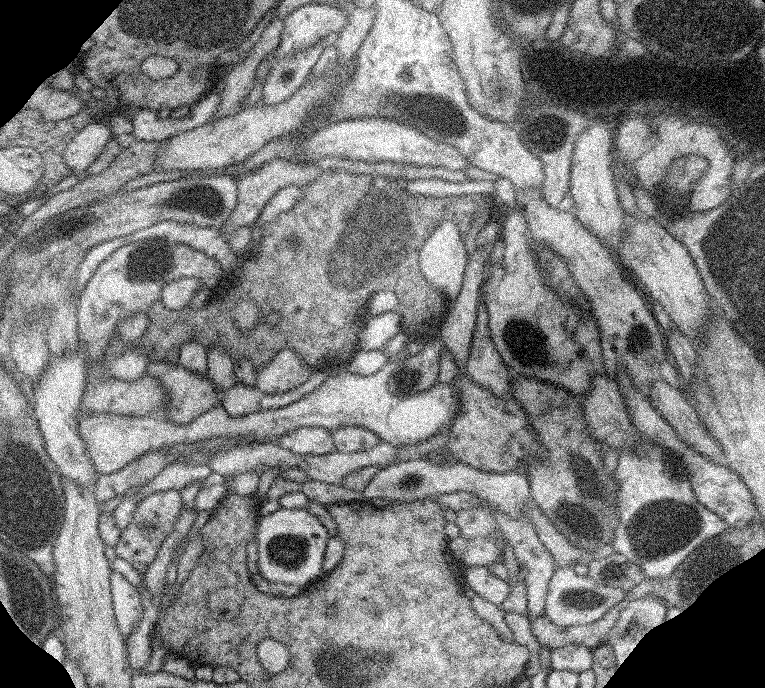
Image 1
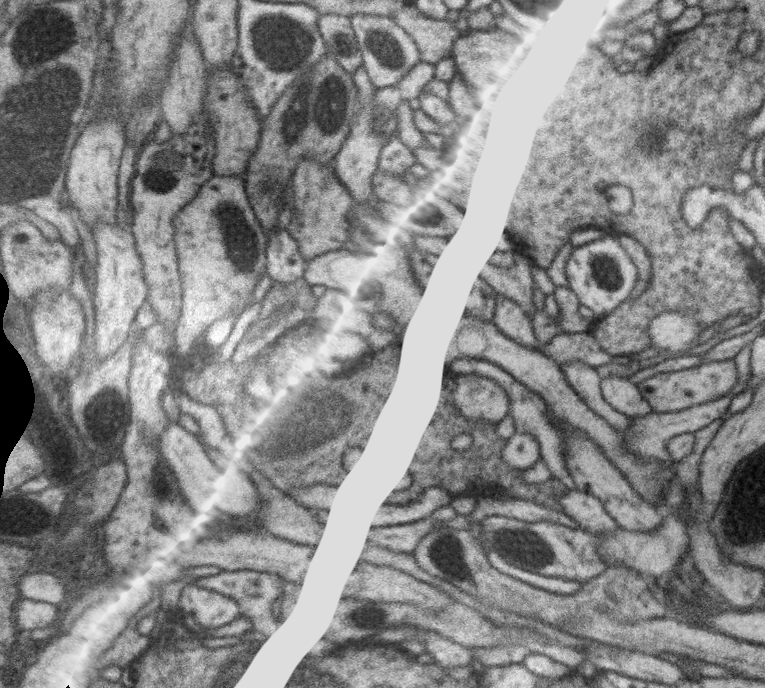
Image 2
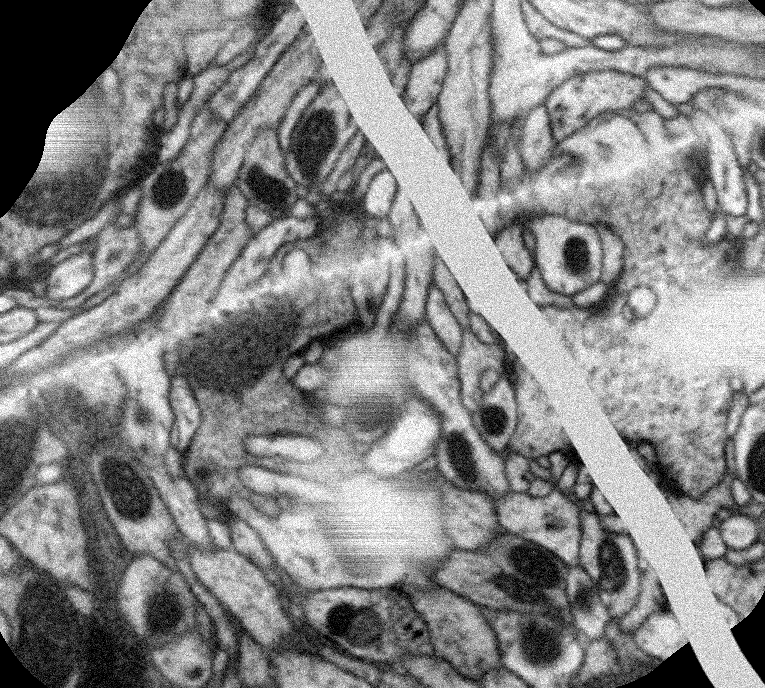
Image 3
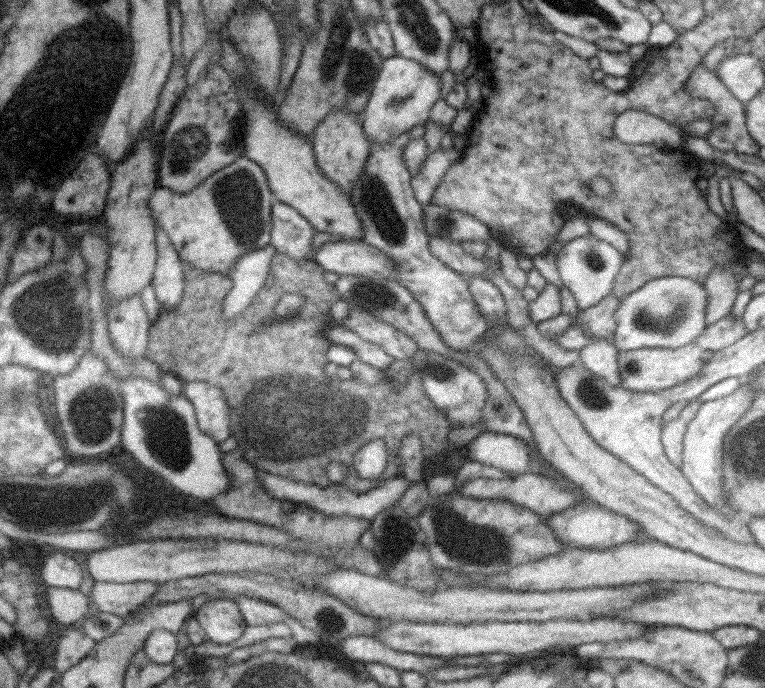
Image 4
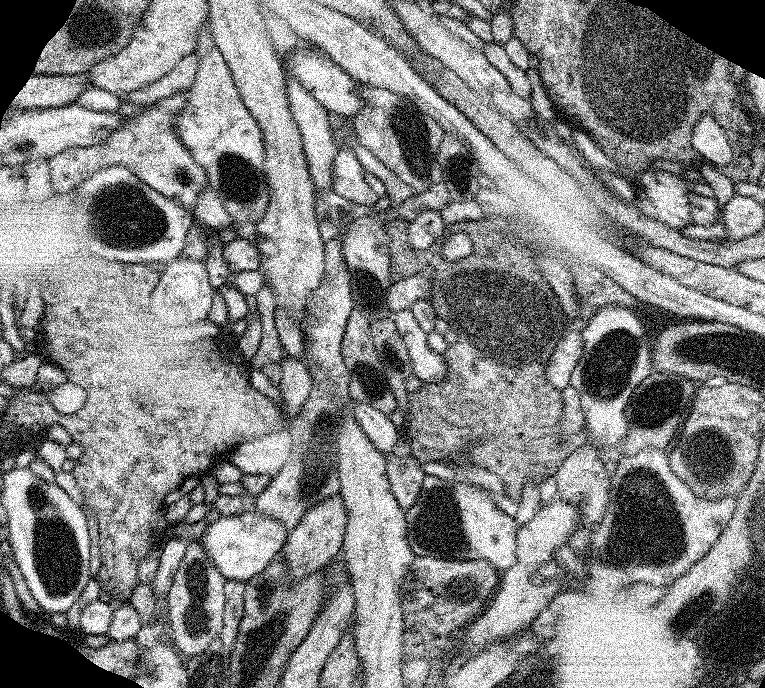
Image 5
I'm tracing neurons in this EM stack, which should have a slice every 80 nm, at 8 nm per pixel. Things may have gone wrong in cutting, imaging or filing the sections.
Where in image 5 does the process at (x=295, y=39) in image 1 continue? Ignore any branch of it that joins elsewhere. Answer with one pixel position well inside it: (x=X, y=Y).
(x=663, y=197)

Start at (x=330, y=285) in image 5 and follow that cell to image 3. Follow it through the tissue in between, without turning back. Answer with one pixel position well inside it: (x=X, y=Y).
(x=469, y=462)

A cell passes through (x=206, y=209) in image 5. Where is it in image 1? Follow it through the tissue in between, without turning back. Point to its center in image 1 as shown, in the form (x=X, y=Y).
(x=178, y=476)

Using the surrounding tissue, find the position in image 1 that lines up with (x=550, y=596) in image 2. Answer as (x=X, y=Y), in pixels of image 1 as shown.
(x=102, y=236)

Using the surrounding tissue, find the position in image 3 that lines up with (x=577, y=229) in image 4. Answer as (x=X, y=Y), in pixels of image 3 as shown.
(x=589, y=290)

